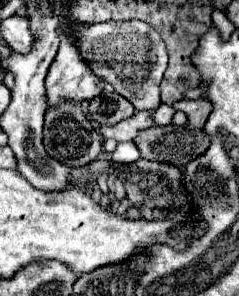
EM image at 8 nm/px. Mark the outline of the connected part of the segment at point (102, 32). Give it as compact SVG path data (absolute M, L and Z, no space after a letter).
M108 21L108 23L96 23L86 27L86 31L76 31L78 35L78 47L82 51L82 57L90 63L90 69L96 71L96 75L102 75L102 79L106 79L116 93L120 93L122 97L126 97L136 111L154 111L160 107L160 81L162 75L166 71L168 65L168 53L166 53L166 45L162 41L162 37L158 35L158 31L154 31L148 23L144 21L126 21L126 23L118 23L118 21Z

